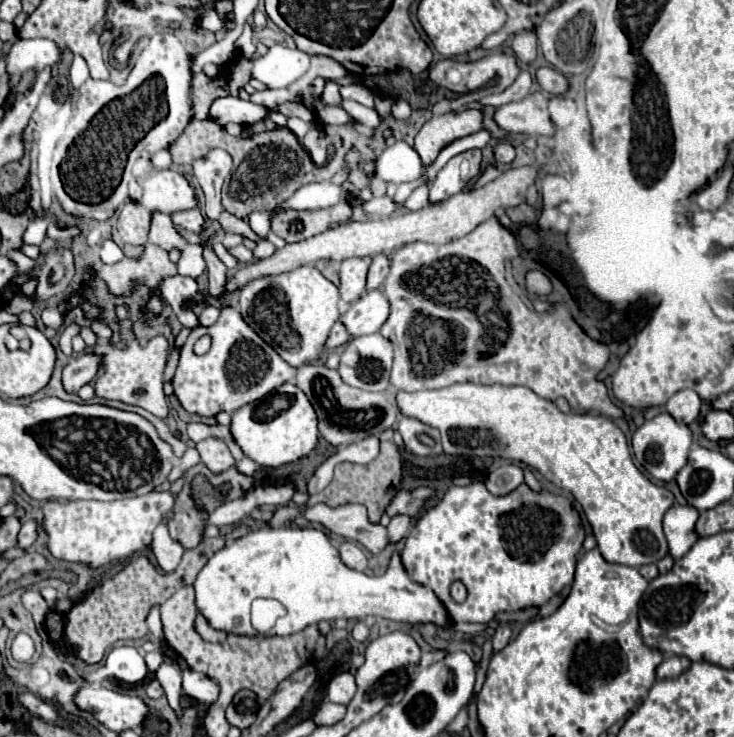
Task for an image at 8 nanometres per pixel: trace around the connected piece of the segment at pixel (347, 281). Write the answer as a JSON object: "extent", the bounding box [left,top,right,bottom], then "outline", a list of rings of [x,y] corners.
{"extent":[340,257,370,303],"outline":[[[370,257],[344,259],[340,269],[340,297],[346,303],[358,301],[366,293],[366,273],[370,267]]]}

